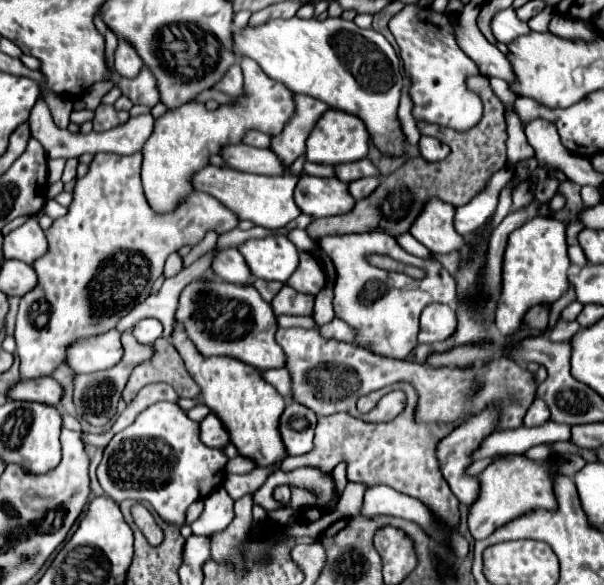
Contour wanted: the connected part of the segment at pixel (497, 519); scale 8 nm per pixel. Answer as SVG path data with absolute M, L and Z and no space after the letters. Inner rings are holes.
M498 456L498 460L488 466L480 476L480 498L470 506L468 528L474 540L488 538L498 526L504 526L512 518L518 518L534 508L554 510L556 500L552 492L552 476L556 466L552 460L548 462L532 462L524 456Z

